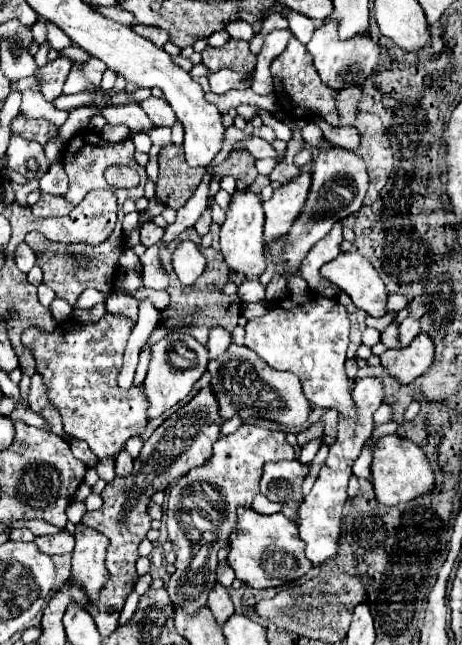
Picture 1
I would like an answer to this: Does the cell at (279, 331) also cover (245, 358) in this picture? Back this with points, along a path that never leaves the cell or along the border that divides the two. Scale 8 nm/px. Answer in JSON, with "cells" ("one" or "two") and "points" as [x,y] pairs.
{"cells":"two","points":[[244,346],[257,353],[269,367],[277,371],[293,372],[299,378],[303,393],[312,406]]}

